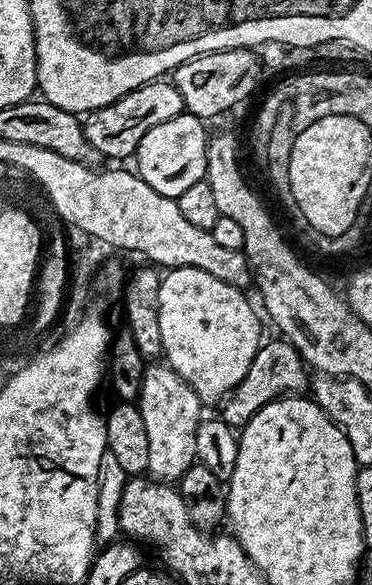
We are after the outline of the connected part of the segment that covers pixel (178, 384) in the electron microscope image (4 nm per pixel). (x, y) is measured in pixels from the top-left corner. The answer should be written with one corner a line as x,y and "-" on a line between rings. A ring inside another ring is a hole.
151,364
144,369
143,372
143,380
139,384
139,397
137,399
137,405
139,411
141,412
141,420
145,420
145,432
149,436
149,464
147,465
147,474
150,475
152,479
156,482
165,482
168,484
178,483
179,479
183,477
183,473
187,471
191,466
196,465
196,437
197,437
197,428
199,421
201,419
201,413
199,413
199,409
201,409
201,403
197,396
197,392
193,390
193,388
182,378
181,375
178,374
177,371
174,370
168,364
161,364
161,366
153,366
157,364

